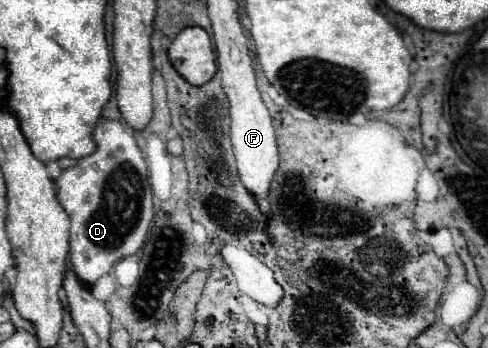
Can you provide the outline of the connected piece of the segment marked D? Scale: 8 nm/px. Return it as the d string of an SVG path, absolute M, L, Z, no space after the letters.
M108 119L100 121L98 127L94 129L94 141L96 141L98 149L92 155L82 157L74 167L64 169L60 173L60 177L56 179L58 201L62 203L62 207L66 209L66 213L70 215L70 221L72 221L72 225L70 225L70 263L72 263L72 269L76 271L76 275L88 285L94 285L102 275L106 275L118 259L122 259L126 255L134 255L142 247L146 233L150 229L152 217L154 217L154 203L152 203L152 191L150 191L150 183L148 183L146 161L144 161L140 145L132 133L134 131L122 121L108 121Z

